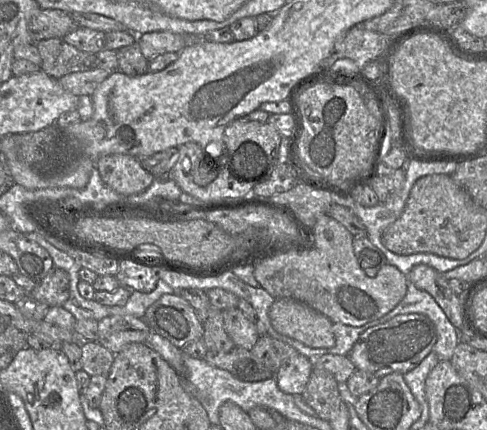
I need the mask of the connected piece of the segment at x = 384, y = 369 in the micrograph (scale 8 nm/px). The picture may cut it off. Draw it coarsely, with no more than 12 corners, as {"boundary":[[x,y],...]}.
{"boundary":[[402,314],[364,331],[349,353],[377,378],[414,369],[433,322]]}

